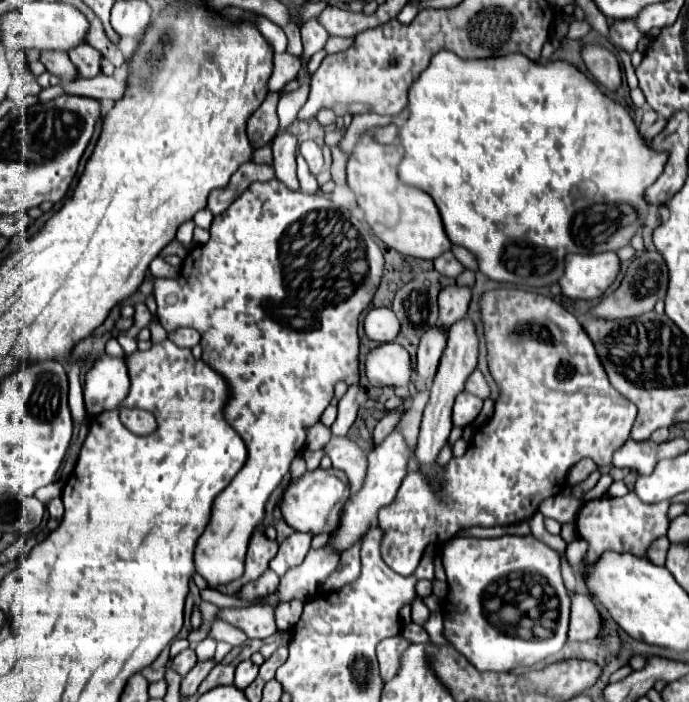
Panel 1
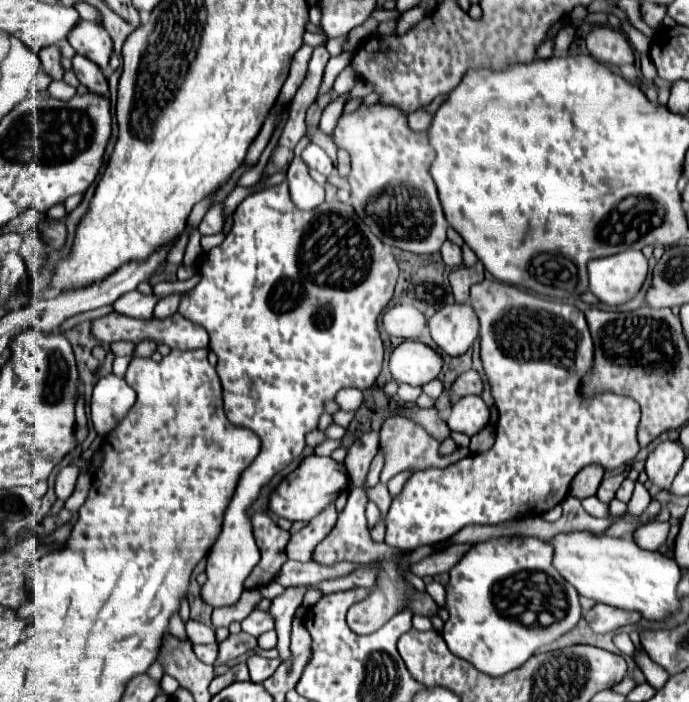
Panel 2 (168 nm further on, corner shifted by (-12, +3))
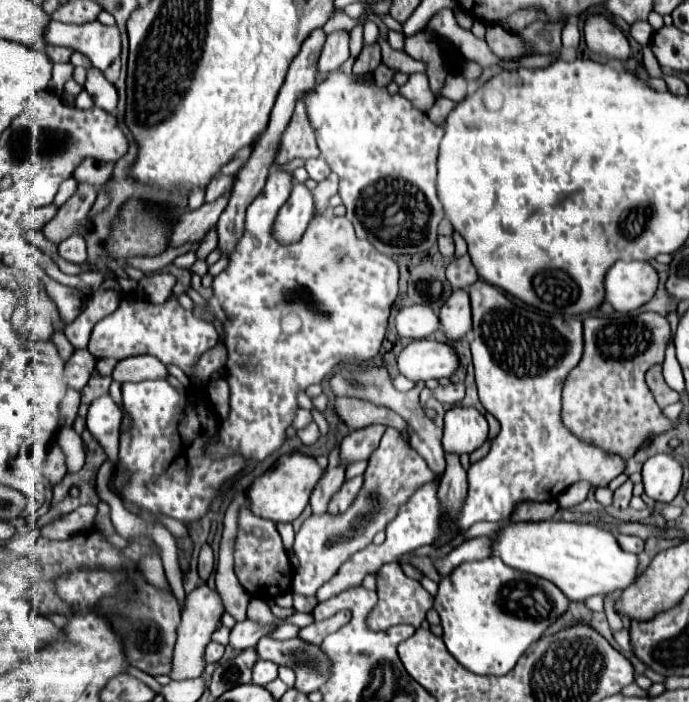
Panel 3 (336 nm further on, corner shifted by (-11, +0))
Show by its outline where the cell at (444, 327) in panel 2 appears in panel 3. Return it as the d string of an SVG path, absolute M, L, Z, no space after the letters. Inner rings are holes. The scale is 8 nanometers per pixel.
M453 291L439 311L439 321L449 341L459 341L471 331L471 305L467 291Z

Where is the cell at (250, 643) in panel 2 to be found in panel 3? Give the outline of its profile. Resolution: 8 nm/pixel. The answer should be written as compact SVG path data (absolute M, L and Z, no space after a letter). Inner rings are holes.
M245 619L243 623L237 623L233 629L231 629L231 635L229 635L229 647L231 649L237 649L237 651L245 651L249 647L255 647L257 641L267 635L269 631L273 631L275 627L259 627L257 623Z

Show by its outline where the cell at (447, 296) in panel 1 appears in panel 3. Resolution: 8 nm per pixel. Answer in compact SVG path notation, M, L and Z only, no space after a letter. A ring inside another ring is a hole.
M469 255L455 257L449 263L449 267L447 267L447 279L449 279L453 289L467 289L467 287L471 287L471 283L475 283L479 279L477 269L471 263Z

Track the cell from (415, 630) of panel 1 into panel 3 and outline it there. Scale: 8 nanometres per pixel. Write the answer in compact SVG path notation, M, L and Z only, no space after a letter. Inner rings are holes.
M487 557L481 561L465 561L451 571L449 577L441 579L439 593L435 595L435 611L441 617L443 641L449 653L469 671L477 675L507 675L529 649L531 643L539 641L545 629L555 623L569 609L569 599L555 583L541 579L531 573L515 571L507 567L499 557Z

